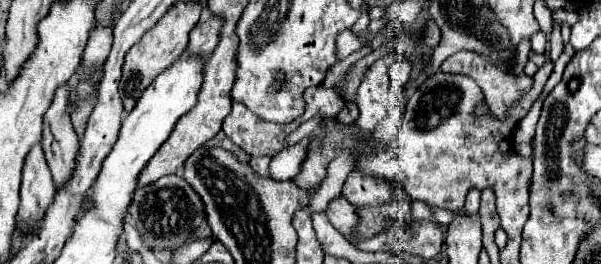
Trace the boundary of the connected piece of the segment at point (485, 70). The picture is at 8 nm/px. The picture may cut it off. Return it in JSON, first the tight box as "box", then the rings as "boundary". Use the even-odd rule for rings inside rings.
{"box":[441,51,533,117],"boundary":[[[469,51],[447,57],[441,63],[441,71],[473,77],[483,87],[489,107],[499,117],[505,117],[511,103],[529,87],[529,83],[533,83],[525,73],[509,75],[501,67],[491,65],[487,59],[481,59],[481,55],[473,55]]]}

